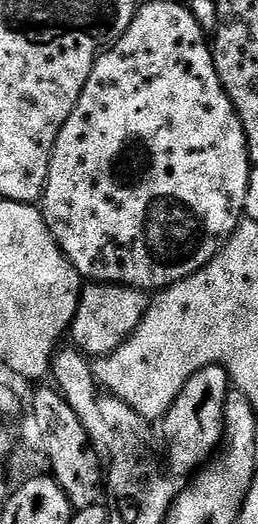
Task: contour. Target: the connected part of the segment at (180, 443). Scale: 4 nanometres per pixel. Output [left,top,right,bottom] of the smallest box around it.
[159,364,230,477]

